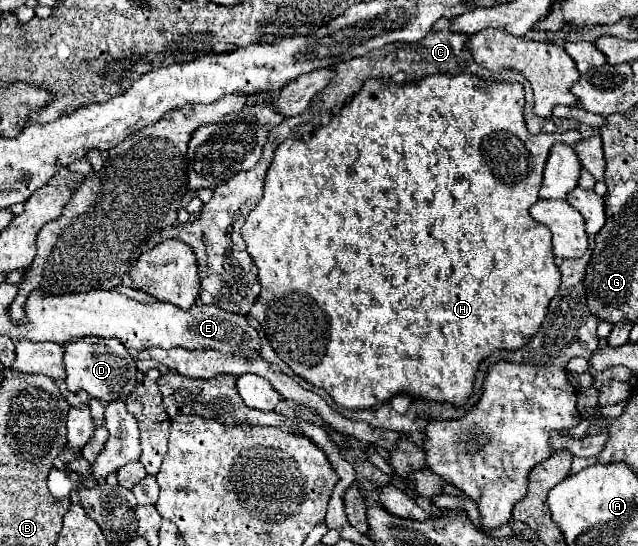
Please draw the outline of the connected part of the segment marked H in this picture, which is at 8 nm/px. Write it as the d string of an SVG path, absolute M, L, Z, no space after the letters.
M432 75L432 77L424 77L420 81L414 83L406 83L406 85L396 85L392 79L370 79L362 85L362 89L352 97L352 101L348 105L342 107L340 115L332 117L332 121L324 127L320 127L306 143L302 141L294 141L288 139L284 141L274 155L274 161L268 169L266 175L266 183L264 183L264 195L260 199L260 203L250 211L250 215L246 217L246 223L242 227L242 239L246 241L246 251L250 253L252 261L258 267L260 273L260 297L254 301L250 315L260 323L262 331L266 333L272 349L278 353L278 357L294 371L294 375L302 377L304 381L308 381L314 387L324 389L338 407L342 409L372 409L376 405L388 403L394 395L410 395L414 399L426 399L426 401L438 401L438 403L452 403L456 407L466 405L466 401L470 401L472 391L474 391L474 377L478 371L478 365L490 357L494 351L498 349L522 349L538 331L540 323L544 321L546 313L548 313L548 303L552 301L552 297L558 293L560 287L560 271L554 263L554 255L552 255L552 241L550 241L550 231L546 227L542 227L540 223L534 223L534 219L530 219L530 207L538 201L538 189L542 183L542 171L548 159L548 151L554 143L566 143L566 145L576 145L582 135L578 129L570 129L568 133L552 133L552 135L530 135L526 125L524 125L524 117L522 117L522 107L524 107L524 89L520 83L506 83L506 81L486 81L480 79L476 75Z

